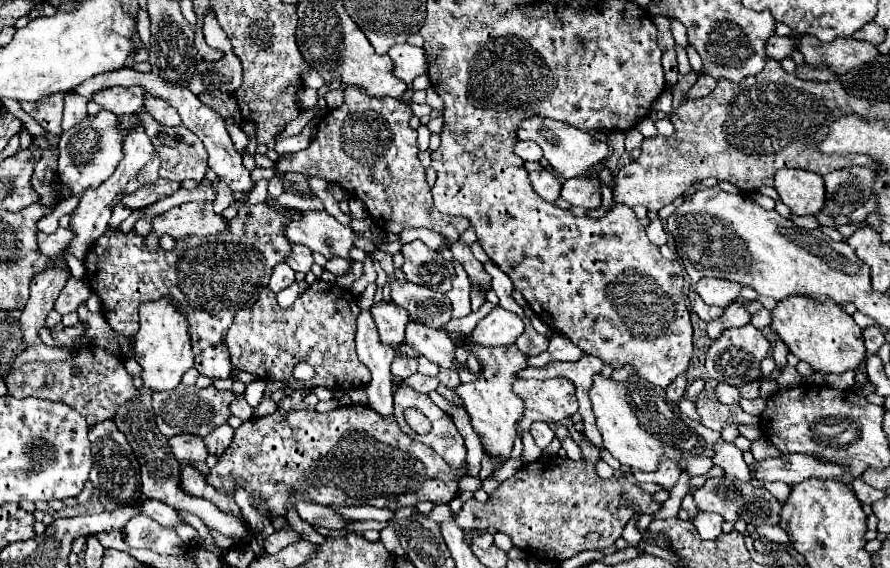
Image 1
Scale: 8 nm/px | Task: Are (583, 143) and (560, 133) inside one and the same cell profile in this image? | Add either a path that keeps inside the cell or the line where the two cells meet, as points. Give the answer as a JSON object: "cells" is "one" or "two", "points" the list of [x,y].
{"cells":"one","points":[[572,141]]}

